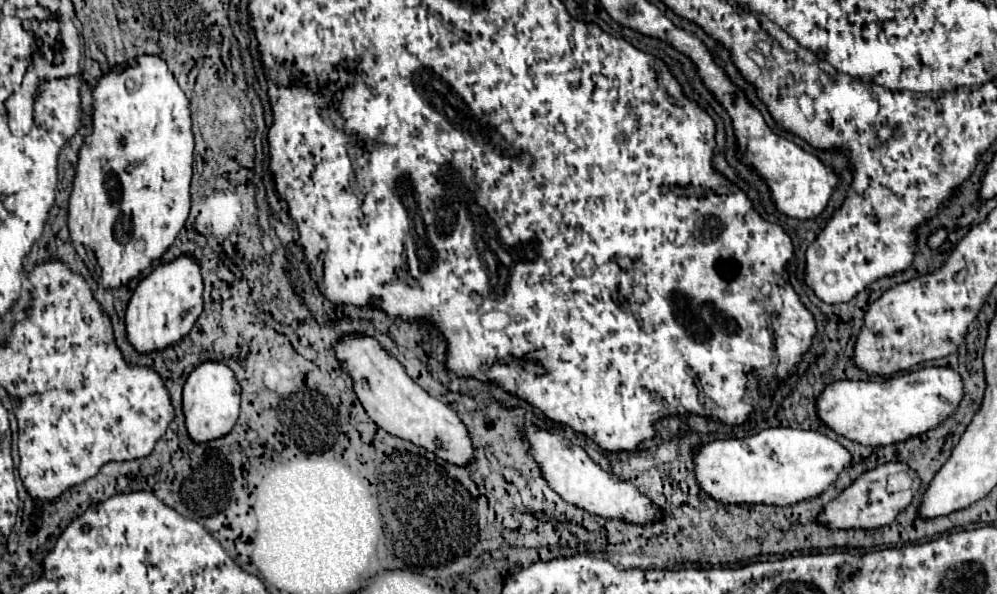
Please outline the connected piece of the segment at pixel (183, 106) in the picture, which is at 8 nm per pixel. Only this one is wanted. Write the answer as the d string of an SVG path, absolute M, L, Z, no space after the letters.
M141 56L127 64L125 70L117 68L111 70L101 78L101 82L93 88L93 134L85 138L83 148L79 152L79 164L73 180L73 190L69 198L69 232L73 248L77 250L83 264L89 268L93 280L107 288L115 290L131 282L135 276L139 276L145 268L149 268L155 260L159 260L175 242L179 230L183 228L187 216L189 216L189 182L191 182L191 164L193 164L193 132L191 132L191 116L189 116L189 102L175 82L173 74L169 72L167 64L159 56Z

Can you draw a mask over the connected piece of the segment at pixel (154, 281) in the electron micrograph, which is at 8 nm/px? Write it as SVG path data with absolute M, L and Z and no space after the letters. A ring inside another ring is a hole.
M181 256L171 264L157 266L135 288L125 312L127 340L141 354L171 348L183 336L189 334L201 312L203 312L203 278L199 272L199 264L189 256Z

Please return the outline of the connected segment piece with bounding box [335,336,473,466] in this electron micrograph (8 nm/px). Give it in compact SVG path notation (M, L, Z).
M347 336L335 344L335 350L345 372L349 372L355 382L357 398L377 426L437 454L451 464L463 466L473 458L473 444L459 416L437 398L431 398L419 384L415 384L405 368L389 352L385 352L375 338Z

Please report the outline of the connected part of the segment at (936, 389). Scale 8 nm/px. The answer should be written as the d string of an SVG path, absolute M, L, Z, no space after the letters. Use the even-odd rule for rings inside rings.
M929 366L885 382L833 382L819 396L817 412L831 430L853 442L863 446L889 446L937 428L957 410L963 394L963 380L955 370Z

